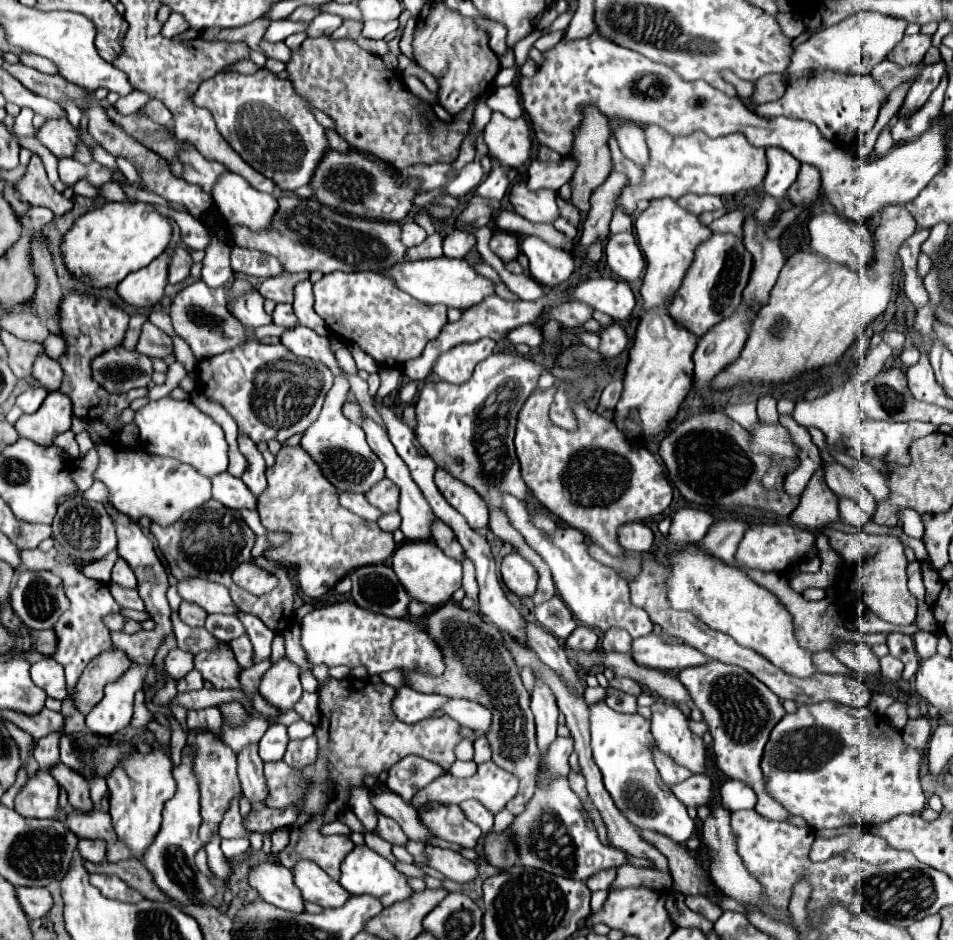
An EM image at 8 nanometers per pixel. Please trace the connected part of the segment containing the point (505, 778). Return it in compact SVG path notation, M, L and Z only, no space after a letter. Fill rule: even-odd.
M492 761L488 763L482 763L478 765L478 771L468 777L468 779L458 779L450 773L446 773L444 777L438 777L434 779L430 785L426 785L424 789L420 789L412 799L410 799L410 805L414 809L424 809L426 805L430 803L444 803L444 805L450 805L450 803L460 803L460 801L466 801L466 799L476 799L480 801L486 809L490 809L490 813L498 813L506 807L506 803L516 795L518 791L518 779L510 773L506 773L504 769L496 767Z

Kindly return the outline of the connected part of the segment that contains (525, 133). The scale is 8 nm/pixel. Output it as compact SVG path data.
M492 113L482 131L488 155L506 167L520 167L532 155L532 131L526 117L510 119L502 113Z

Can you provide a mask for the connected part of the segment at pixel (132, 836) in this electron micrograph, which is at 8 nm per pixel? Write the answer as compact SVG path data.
M154 747L150 753L140 753L134 749L110 777L108 791L110 791L110 815L112 825L118 833L118 837L132 849L132 853L140 859L146 851L146 845L152 843L160 829L160 813L164 809L164 803L176 793L176 781L172 777L172 761L168 753Z

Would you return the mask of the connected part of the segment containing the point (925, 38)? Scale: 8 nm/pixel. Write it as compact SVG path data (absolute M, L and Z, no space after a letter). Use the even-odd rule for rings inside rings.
M916 33L916 35L910 35L910 37L904 37L890 53L888 53L888 61L896 63L896 65L920 65L928 47L932 45L932 37L930 35L922 35L922 33Z

